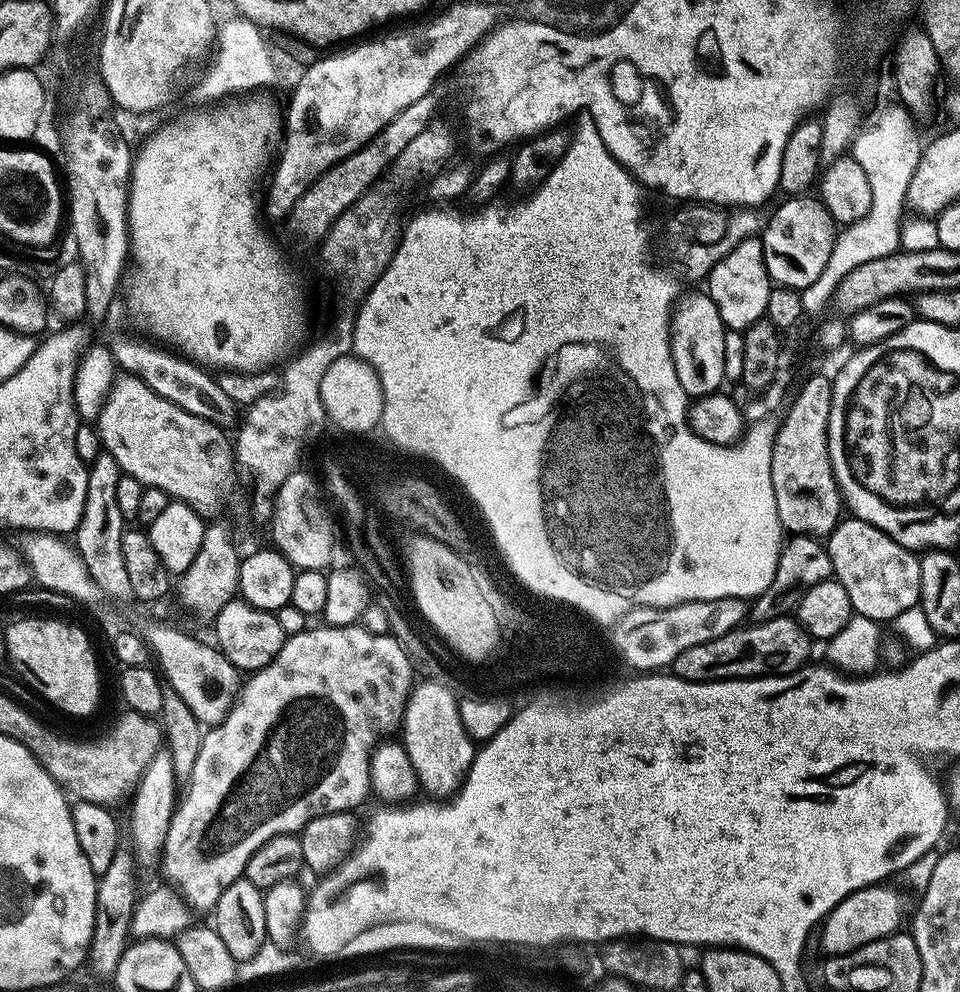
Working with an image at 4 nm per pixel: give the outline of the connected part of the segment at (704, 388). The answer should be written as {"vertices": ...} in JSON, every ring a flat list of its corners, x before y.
{"vertices":[[703,291,692,292,675,301,674,311,670,316,670,343,672,361,682,382,682,390,689,398,709,396,711,392,721,391,725,383,724,359,726,358,726,329,718,314,718,306]]}

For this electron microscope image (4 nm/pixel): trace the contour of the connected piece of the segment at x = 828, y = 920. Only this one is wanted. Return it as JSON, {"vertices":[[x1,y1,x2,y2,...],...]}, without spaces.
{"vertices":[[888,886,859,888,857,892,842,898,842,902,838,902,838,906,834,906,834,910,828,912,818,928,820,948,825,957,850,954,878,938,891,936,901,927,904,904,894,891,884,887]]}

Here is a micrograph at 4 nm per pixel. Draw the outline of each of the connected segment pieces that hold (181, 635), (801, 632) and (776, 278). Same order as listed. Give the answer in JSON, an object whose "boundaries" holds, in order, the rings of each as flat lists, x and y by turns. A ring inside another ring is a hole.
{"boundaries":[[[152,626,146,639,154,660,160,663,159,671,166,684,186,702,194,718,204,726,215,726,223,722,242,691,242,676,221,654,220,649,211,643,203,644,176,628]],[[791,615,780,616,761,624,741,626,722,638,710,638,699,646,682,650,670,665,671,675,686,682,705,684,711,680,755,680,758,676,788,676,809,663,814,641,800,621]],[[789,195,763,225,764,261,773,285,803,290,817,281,830,250,834,250,838,225,815,195]]]}

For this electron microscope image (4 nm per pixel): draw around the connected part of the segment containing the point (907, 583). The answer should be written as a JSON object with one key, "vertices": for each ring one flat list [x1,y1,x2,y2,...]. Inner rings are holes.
{"vertices":[[850,516,849,519,847,517,839,522,831,535,827,537,826,547,833,575,845,587,846,594,850,597,852,609,857,615,868,617,877,622,895,621,906,609,913,608,919,603,921,592,919,557,911,549,904,548,894,542,877,527,870,526,865,520,860,520,855,516]]}

